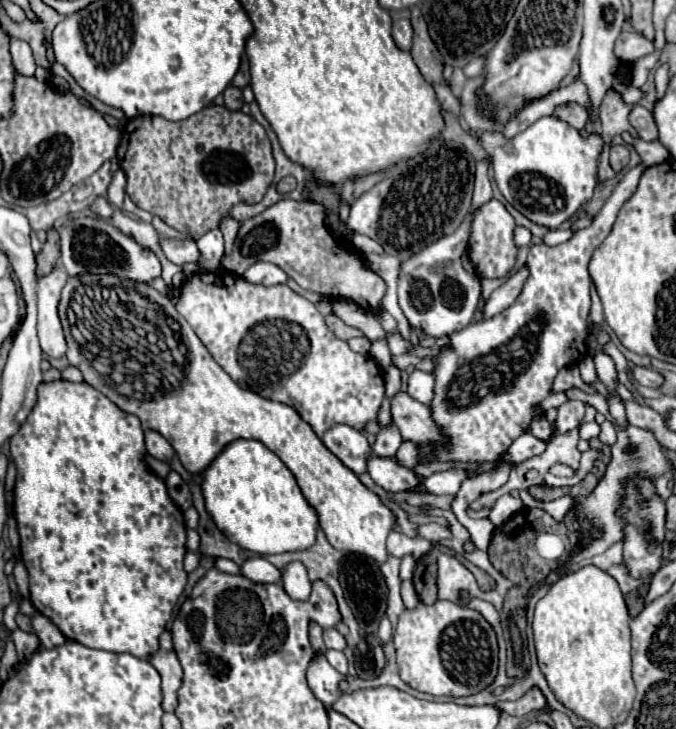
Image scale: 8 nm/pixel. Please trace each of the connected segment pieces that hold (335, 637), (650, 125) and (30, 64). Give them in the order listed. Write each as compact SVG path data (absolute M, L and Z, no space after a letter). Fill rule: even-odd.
M325 630L323 632L323 640L325 640L325 646L333 648L333 650L345 650L345 646L347 646L345 636L339 634L337 630Z
M635 106L629 120L635 126L635 130L639 132L641 140L647 140L647 142L657 140L657 126L655 126L653 114L649 110L645 110L643 106Z
M11 36L11 56L13 56L13 66L17 68L19 74L33 76L37 64L35 64L35 58L33 58L31 48L29 48L27 42Z

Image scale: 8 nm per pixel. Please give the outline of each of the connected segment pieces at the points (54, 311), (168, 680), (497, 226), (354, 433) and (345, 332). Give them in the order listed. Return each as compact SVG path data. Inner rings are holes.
M53 268L49 274L39 278L37 298L39 298L39 342L47 356L59 358L65 354L65 336L59 320L59 300L63 284L67 282L67 272L61 268Z
M165 630L159 636L159 652L153 654L149 660L163 678L163 684L161 684L161 688L163 688L163 710L175 712L175 708L177 708L177 688L181 686L183 668L179 664L179 658L175 656L175 648L173 648L173 640L171 640L169 630Z
M491 200L479 208L479 212L473 218L473 232L467 246L467 256L475 264L475 270L483 278L499 278L507 276L507 272L513 268L517 258L517 248L513 244L513 228L515 220L505 210L505 206L499 200Z
M337 424L325 432L323 444L357 476L367 472L367 456L373 456L373 450L363 432Z
M327 316L325 318L325 322L327 322L327 326L341 338L341 340L349 340L349 338L353 338L353 336L363 336L363 332L361 330L357 330L357 328L351 328L351 326L347 326L347 324L343 324L337 316Z

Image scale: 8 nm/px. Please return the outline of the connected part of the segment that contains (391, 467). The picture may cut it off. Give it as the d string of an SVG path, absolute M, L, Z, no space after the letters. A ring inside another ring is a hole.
M373 456L369 460L369 476L375 480L375 484L383 486L389 492L411 492L415 484L419 484L419 474L411 468L403 468L395 460L389 458L377 458Z

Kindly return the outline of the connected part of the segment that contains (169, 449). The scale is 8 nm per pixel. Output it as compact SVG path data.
M147 430L145 432L145 446L147 446L147 452L153 458L161 460L161 462L169 464L173 460L173 456L175 456L173 446L159 432L155 432L155 430Z

